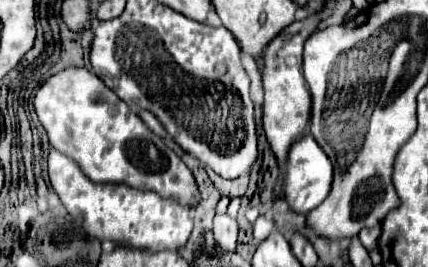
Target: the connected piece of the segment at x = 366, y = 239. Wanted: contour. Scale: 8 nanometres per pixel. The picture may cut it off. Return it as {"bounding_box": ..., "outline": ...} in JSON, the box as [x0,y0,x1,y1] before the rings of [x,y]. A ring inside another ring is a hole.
{"bounding_box":[358,227,382,251],"outline":[[[366,227],[366,229],[362,229],[362,231],[360,231],[360,235],[358,235],[358,237],[360,237],[360,241],[362,241],[362,245],[368,251],[371,251],[378,246],[378,239],[380,238],[381,232],[382,232],[381,228]]]}

